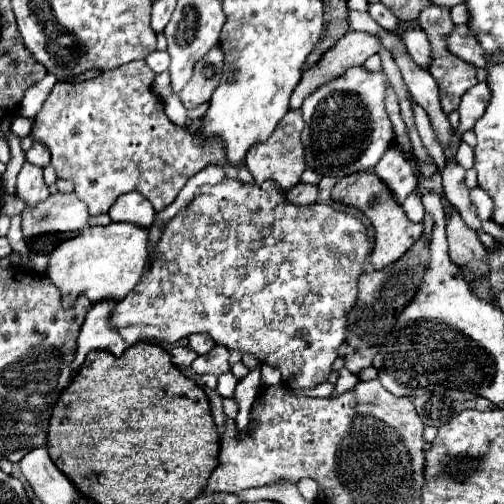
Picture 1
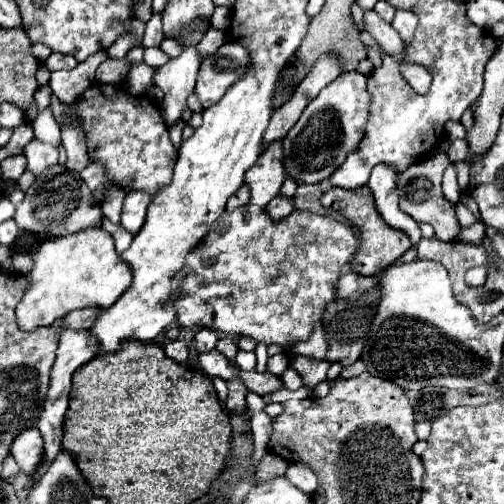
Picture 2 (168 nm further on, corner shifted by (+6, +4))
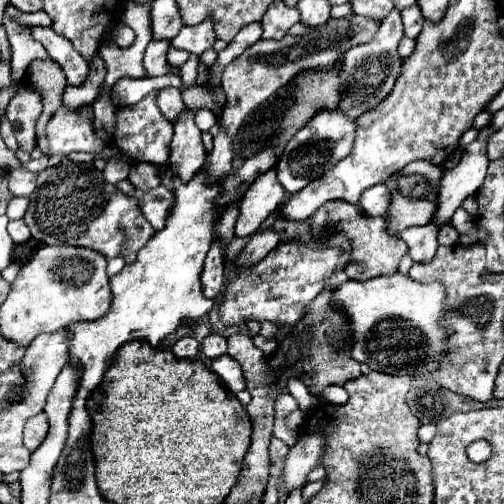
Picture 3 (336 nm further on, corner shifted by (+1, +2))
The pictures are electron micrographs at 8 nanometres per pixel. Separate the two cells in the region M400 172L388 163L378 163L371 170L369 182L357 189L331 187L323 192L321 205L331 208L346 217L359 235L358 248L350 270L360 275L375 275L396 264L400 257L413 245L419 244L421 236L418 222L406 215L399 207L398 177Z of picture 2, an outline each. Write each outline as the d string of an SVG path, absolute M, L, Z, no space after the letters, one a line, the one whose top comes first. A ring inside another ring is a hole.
M378 163L371 170L369 182L366 183L372 192L375 206L386 224L395 230L404 231L413 246L419 244L421 236L418 222L406 215L399 207L398 177L400 172L388 163Z
M367 184L357 187L357 189L331 187L325 193L323 192L320 203L325 208L338 211L357 229L358 248L349 268L354 273L368 276L384 272L389 266L396 264L405 251L412 246L411 240L404 231L395 230L395 227L390 227L386 224L385 219L381 218Z

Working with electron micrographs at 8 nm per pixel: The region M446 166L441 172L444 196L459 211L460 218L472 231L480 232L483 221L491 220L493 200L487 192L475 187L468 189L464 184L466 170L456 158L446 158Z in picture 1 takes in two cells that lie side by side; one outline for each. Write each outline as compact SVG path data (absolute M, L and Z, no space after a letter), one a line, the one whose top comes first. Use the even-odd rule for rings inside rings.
M446 158L446 166L441 172L444 196L459 211L460 218L472 231L482 230L482 221L478 219L475 206L471 203L470 189L464 184L466 170L457 163L456 158Z
M475 187L470 189L471 203L474 204L476 214L480 221L491 220L491 215L493 211L493 200L487 192L480 189L480 187Z

